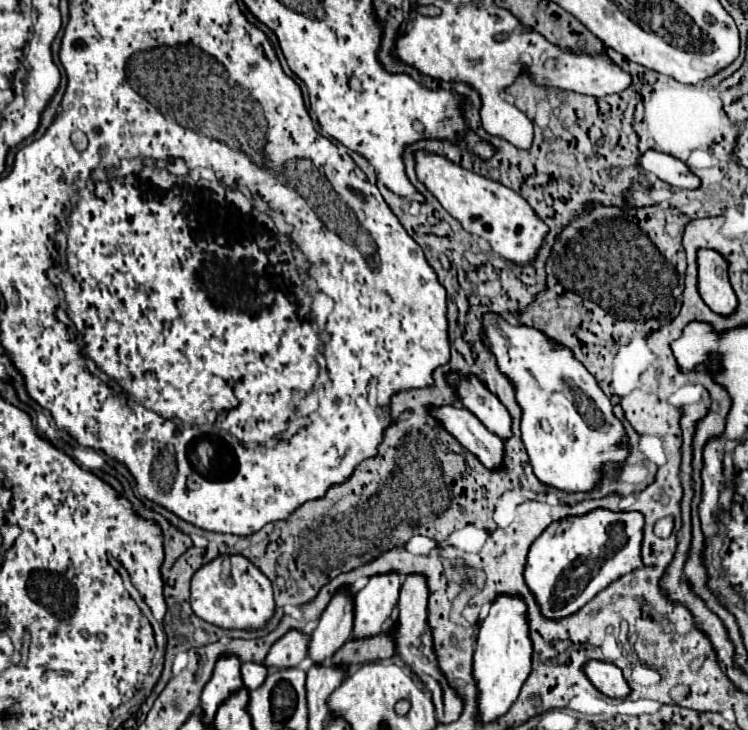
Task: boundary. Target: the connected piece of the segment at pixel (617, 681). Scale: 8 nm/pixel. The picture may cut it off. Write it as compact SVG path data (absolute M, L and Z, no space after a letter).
M589 661L585 665L585 675L589 681L607 697L627 697L631 693L629 683L623 677L623 671L613 663L603 661Z

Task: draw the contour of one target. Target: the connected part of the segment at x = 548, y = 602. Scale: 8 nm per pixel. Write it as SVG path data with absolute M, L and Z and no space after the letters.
M595 509L589 515L567 517L549 525L531 545L525 563L525 585L537 597L541 615L553 621L571 617L609 583L641 567L641 539L643 515L637 511L613 513L609 509Z

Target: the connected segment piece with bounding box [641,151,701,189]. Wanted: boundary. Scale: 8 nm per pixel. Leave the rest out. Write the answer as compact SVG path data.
M647 151L641 157L641 165L645 171L657 175L661 181L679 187L679 189L697 189L701 185L699 177L691 173L691 169L679 161L677 157L657 153L657 151Z

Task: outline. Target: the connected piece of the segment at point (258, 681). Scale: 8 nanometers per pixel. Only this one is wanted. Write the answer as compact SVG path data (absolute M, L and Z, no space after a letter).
M243 663L241 665L241 679L243 679L243 687L245 689L257 689L263 685L267 677L267 669L261 663Z

